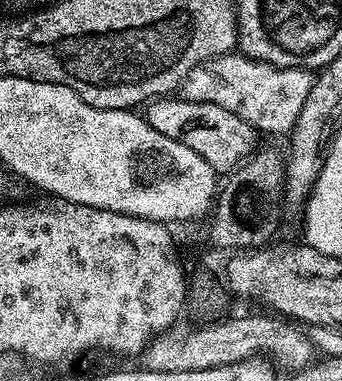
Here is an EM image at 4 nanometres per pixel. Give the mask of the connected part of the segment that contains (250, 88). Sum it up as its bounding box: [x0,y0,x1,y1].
[182,51,314,134]

